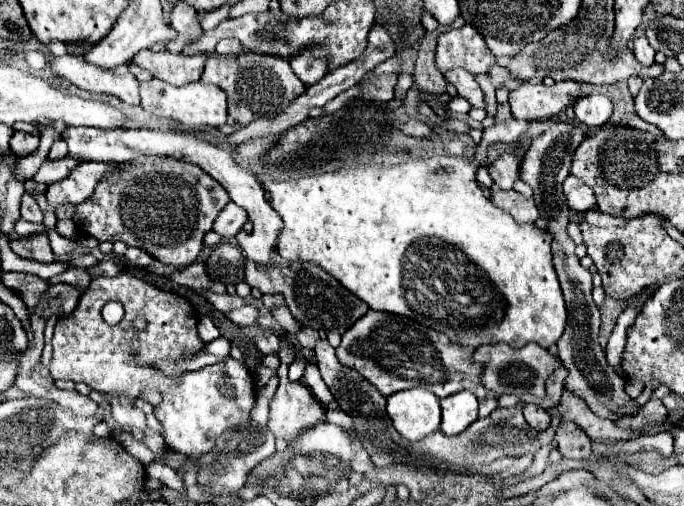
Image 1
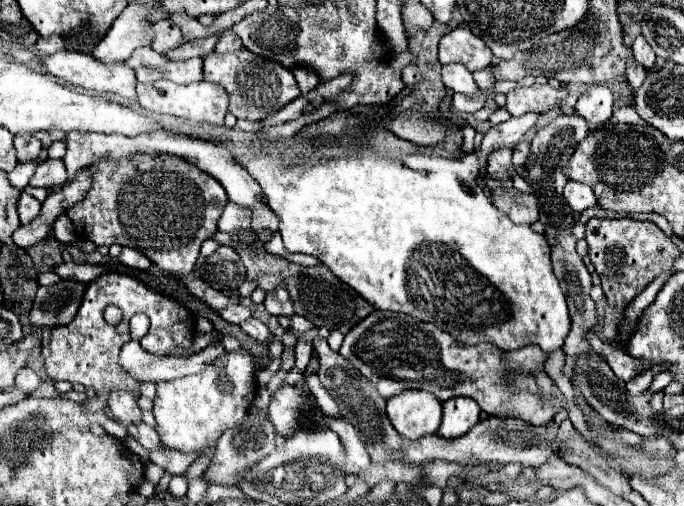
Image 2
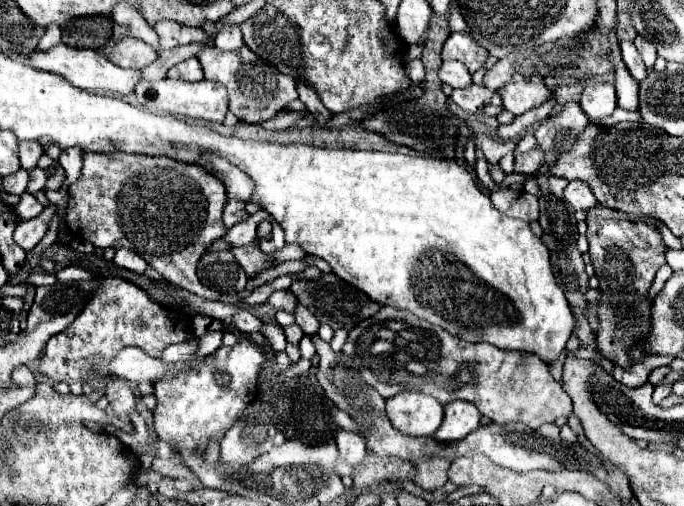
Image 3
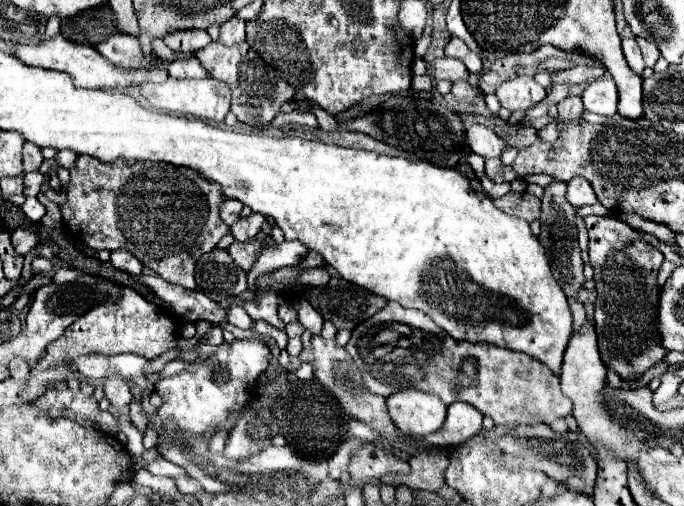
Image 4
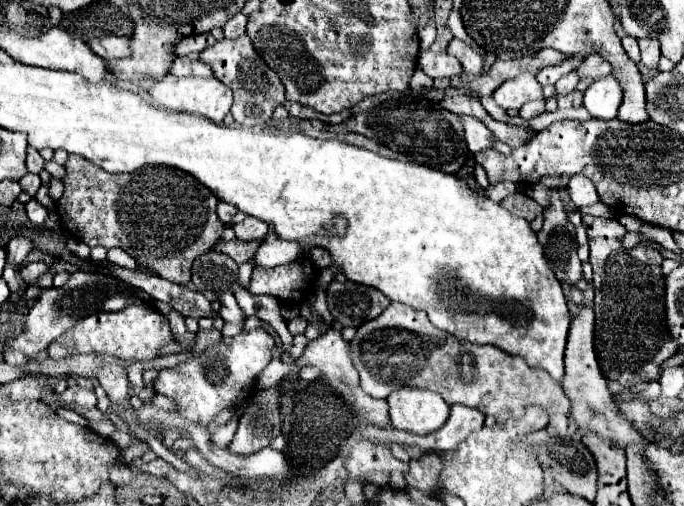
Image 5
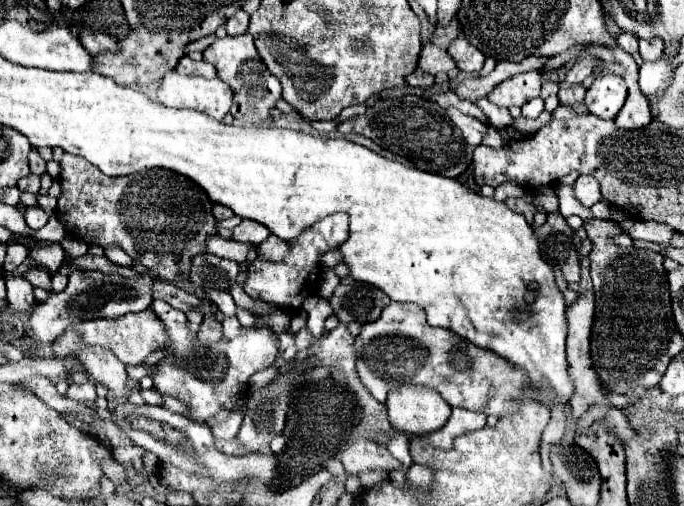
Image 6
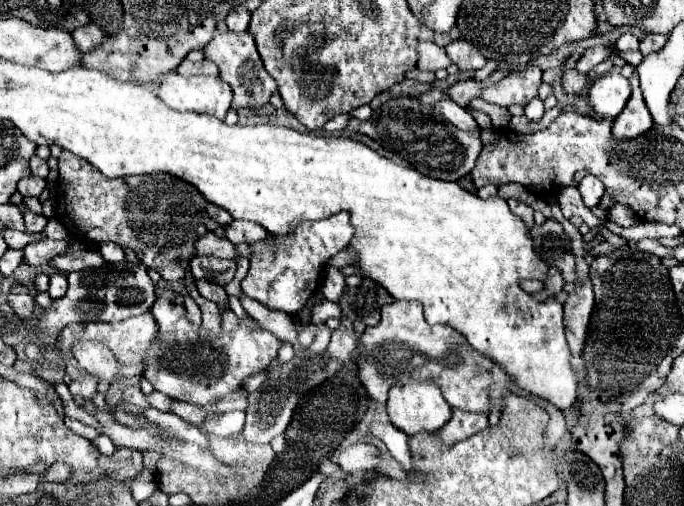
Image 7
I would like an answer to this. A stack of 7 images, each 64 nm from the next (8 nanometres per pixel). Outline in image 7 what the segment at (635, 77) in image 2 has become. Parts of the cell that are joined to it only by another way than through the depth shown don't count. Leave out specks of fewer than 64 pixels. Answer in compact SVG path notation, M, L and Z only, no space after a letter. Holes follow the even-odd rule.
M626 32L626 34L622 34L618 40L616 40L616 44L614 44L620 52L630 52L630 50L638 50L638 38L636 36L632 36L630 32Z

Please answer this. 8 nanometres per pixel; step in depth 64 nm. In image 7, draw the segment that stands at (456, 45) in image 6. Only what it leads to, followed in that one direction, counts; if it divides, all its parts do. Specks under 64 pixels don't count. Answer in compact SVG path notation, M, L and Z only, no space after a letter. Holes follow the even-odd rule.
M458 38L454 42L450 42L446 46L446 52L450 56L450 60L460 68L460 70L480 70L486 64L486 58L478 52L478 48L474 48L470 42L466 42L464 38Z

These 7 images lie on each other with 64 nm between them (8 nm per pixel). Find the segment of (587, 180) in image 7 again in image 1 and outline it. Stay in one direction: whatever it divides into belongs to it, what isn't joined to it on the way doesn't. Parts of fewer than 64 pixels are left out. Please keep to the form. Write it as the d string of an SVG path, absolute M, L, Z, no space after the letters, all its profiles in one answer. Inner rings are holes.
M572 174L564 180L564 196L566 196L568 206L572 210L578 210L578 212L586 212L586 210L596 206L594 192L582 180L578 180Z

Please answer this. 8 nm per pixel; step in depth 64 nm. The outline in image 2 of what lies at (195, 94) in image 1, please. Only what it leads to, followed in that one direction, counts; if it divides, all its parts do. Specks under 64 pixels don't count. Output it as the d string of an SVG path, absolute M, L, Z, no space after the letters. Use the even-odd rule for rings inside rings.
M156 80L150 84L138 84L138 102L142 108L156 114L172 114L192 122L208 122L214 126L224 126L224 116L228 112L228 96L220 84L214 82L192 82L192 84L174 84L170 80Z

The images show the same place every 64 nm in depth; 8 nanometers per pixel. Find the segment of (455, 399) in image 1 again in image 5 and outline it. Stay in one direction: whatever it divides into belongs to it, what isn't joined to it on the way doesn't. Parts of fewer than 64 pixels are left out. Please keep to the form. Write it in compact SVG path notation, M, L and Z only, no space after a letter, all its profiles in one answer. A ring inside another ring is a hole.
M452 406L450 418L446 424L426 436L414 436L414 446L420 446L424 450L438 450L448 452L458 448L458 444L472 432L480 430L484 426L484 414L470 408L470 406Z

